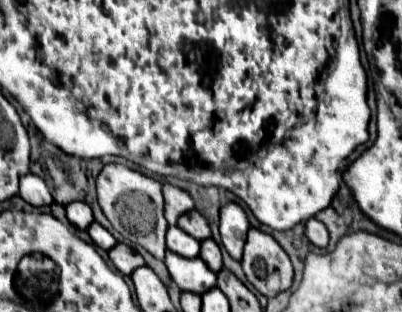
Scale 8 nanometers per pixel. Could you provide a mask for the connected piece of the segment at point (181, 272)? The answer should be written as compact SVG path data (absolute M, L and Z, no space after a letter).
M166 250L164 264L180 290L182 288L204 288L204 290L190 290L194 294L204 294L206 290L216 286L216 272L212 272L206 266L206 262L202 262L200 256L184 258L184 256L178 256L178 254Z

